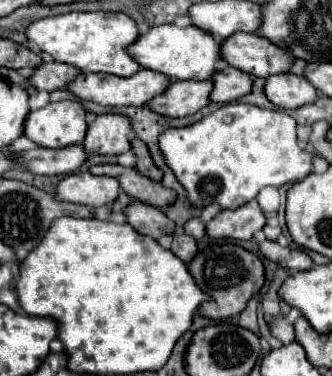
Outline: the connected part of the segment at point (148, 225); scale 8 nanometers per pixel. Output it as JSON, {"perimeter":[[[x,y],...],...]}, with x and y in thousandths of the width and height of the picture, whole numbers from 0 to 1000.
{"perimeter":[[[419,535],[383,545],[370,556],[383,593],[419,620],[419,625],[449,625],[461,636],[479,636],[491,625],[527,620],[527,593],[497,577],[491,561],[455,556],[455,545],[431,545]]]}

